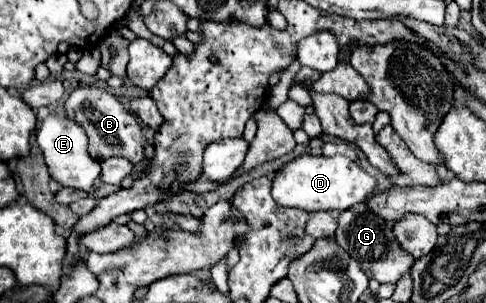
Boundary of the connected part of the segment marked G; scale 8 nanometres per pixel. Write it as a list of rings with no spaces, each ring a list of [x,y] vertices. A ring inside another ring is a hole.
[[[343,211],[337,217],[337,243],[349,251],[349,255],[355,261],[361,261],[359,265],[363,267],[363,271],[367,273],[367,277],[379,281],[379,283],[397,283],[399,277],[411,269],[413,259],[409,259],[409,255],[403,255],[403,249],[399,247],[399,243],[395,243],[395,235],[393,231],[387,227],[387,223],[383,223],[383,219],[379,219],[377,215],[373,215],[371,211]]]

